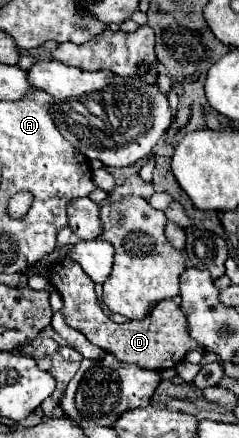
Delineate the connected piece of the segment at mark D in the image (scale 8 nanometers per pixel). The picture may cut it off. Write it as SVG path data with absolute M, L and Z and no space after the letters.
M64 257L46 269L50 275L50 283L54 287L58 287L58 293L62 295L62 301L64 301L62 311L66 315L68 325L72 325L74 329L84 333L90 343L116 355L120 361L138 365L142 369L162 371L162 369L176 367L180 361L184 361L188 351L192 351L192 349L202 351L202 347L194 339L190 339L188 321L180 307L180 301L182 301L180 297L158 303L158 307L154 307L154 311L150 315L146 315L146 319L142 319L142 321L128 321L124 325L118 325L102 313L100 305L96 303L94 281L82 271L80 265L76 265L74 261Z

